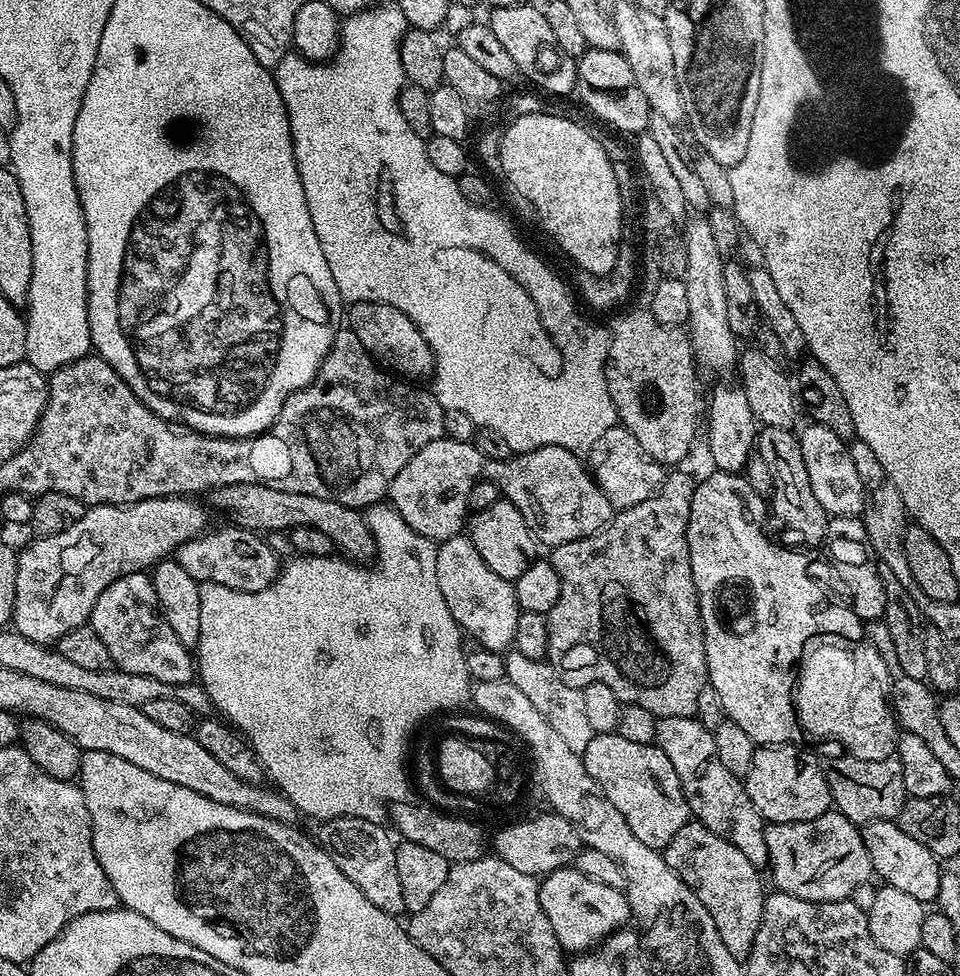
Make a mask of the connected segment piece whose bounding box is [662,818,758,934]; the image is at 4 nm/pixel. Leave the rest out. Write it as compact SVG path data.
M689 819L687 824L670 838L670 842L662 849L664 861L671 866L677 874L698 894L700 901L710 910L710 914L719 917L720 895L729 892L736 904L741 904L744 909L740 912L736 924L745 928L748 934L755 933L758 928L758 898L756 902L756 876L758 869L726 838L714 834L699 820Z

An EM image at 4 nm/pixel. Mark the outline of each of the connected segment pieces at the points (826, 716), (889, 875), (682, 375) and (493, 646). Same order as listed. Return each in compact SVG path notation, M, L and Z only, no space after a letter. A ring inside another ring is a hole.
M824 642L821 648L813 647L811 651L803 657L798 668L798 683L794 689L794 703L796 705L796 719L803 731L812 736L817 736L817 741L823 742L833 740L843 746L845 753L850 756L857 756L863 760L881 760L896 755L896 742L898 739L898 725L896 723L896 713L892 711L890 697L892 695L893 672L882 662L882 654L874 650L874 646L867 642L852 642L845 646L840 642Z
M873 820L871 824L863 825L866 854L870 854L872 871L881 876L883 883L894 890L903 890L918 898L920 903L928 906L937 899L939 882L942 875L941 861L922 842L910 838L906 830L900 828L896 820Z
M646 310L624 316L613 327L608 342L608 361L604 367L606 390L616 407L619 423L638 438L638 446L660 464L676 466L688 456L696 440L696 415L702 408L696 405L696 372L698 365L692 355L692 341L684 328L662 326Z
M464 534L449 535L437 547L436 569L442 598L446 598L446 606L450 606L450 614L454 614L461 629L467 635L469 632L485 652L503 653L511 649L521 613L513 581L498 578L498 574L494 574L494 570L482 562L482 554L474 550L474 542Z

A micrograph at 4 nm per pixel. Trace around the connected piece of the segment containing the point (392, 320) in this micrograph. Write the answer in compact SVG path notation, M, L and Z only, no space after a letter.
M363 300L347 309L346 324L354 334L358 334L372 359L397 377L412 378L408 376L424 376L433 371L434 357L426 338L422 338L418 326L414 326L402 310L389 304L379 304L377 300Z

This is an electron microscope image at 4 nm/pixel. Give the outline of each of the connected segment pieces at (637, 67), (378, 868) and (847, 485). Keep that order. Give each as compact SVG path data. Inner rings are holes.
M621 3L614 13L618 26L620 51L634 70L634 79L642 94L646 94L649 109L655 115L666 118L671 124L679 125L685 119L682 90L678 90L678 78L674 74L674 50L670 50L669 25L659 20L655 11L637 8L635 3Z
M339 816L323 825L323 847L332 861L386 914L399 917L405 911L402 902L402 882L398 882L398 866L396 865L397 845L392 844L386 829L376 820L363 820L360 816Z
M808 422L804 429L799 429L798 435L802 458L806 462L806 474L810 474L810 487L814 490L814 498L822 502L822 510L826 510L829 517L863 517L864 487L862 478L858 478L858 470L854 467L849 445L832 430L826 430L826 426L815 422Z

